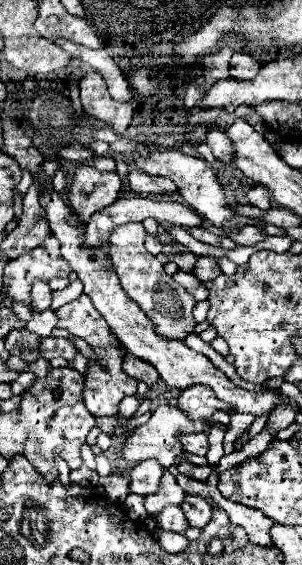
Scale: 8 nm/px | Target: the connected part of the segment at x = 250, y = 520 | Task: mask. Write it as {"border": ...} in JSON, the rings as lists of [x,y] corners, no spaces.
{"border":[[[213,494],[215,504],[221,504],[223,510],[229,514],[229,520],[241,528],[245,528],[245,532],[249,534],[249,540],[253,544],[259,546],[275,546],[273,538],[269,536],[269,528],[275,524],[271,518],[267,518],[265,514],[261,514],[261,510],[253,510],[249,506],[241,506],[237,502],[229,502],[225,498],[221,498],[221,494]]]}

